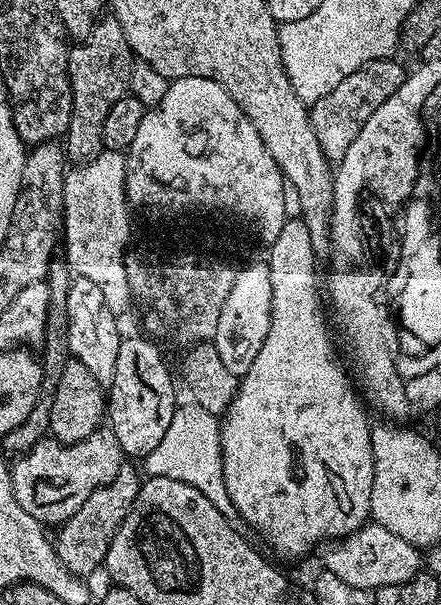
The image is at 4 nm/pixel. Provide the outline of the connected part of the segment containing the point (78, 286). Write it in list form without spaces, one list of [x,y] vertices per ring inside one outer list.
[[[76,277],[67,297],[69,316],[69,348],[74,361],[85,364],[103,387],[110,387],[113,372],[117,372],[117,348],[121,341],[120,319],[105,304],[104,295],[92,281]]]

